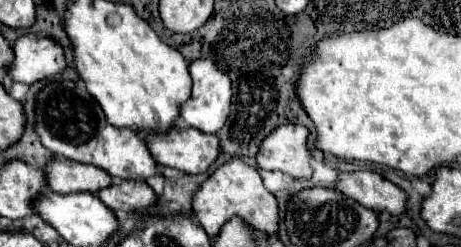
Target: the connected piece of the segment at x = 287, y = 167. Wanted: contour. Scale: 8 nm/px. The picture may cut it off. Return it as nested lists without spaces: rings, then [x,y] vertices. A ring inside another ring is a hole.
[[[280,125],[274,133],[270,133],[270,137],[264,139],[260,147],[260,169],[282,171],[296,179],[308,179],[312,175],[308,137],[310,131],[302,125]]]

